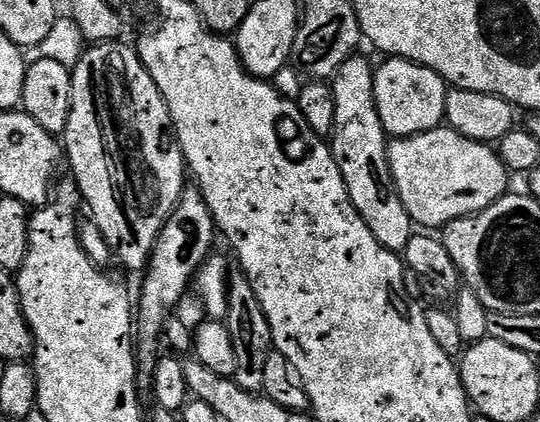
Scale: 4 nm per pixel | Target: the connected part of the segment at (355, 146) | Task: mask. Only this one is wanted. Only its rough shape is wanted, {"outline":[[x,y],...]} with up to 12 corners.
{"outline":[[346,59],[331,81],[333,158],[351,203],[401,255],[415,222],[389,170],[375,69]]}

